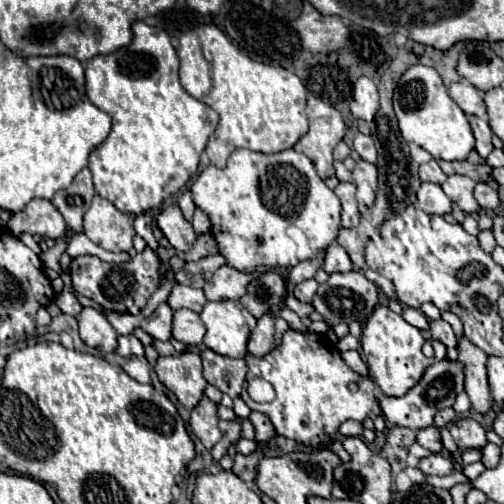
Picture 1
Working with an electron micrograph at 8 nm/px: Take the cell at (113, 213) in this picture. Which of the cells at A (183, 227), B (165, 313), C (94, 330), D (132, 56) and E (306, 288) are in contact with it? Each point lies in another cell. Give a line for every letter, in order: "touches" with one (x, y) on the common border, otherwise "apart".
A: apart
B: apart
C: apart
D: touches (114, 205)
E: apart

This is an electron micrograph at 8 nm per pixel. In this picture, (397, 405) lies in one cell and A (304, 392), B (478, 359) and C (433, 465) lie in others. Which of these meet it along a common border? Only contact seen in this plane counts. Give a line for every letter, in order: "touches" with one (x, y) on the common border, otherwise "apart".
A: touches (379, 405)
B: touches (463, 373)
C: apart

